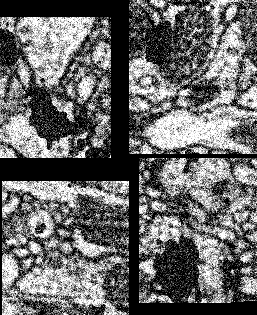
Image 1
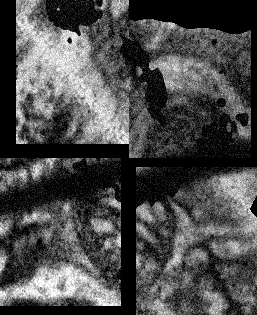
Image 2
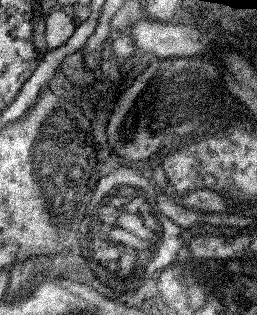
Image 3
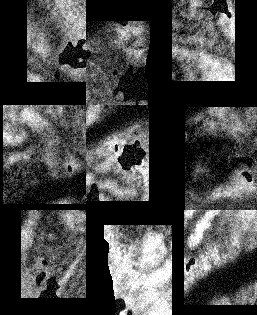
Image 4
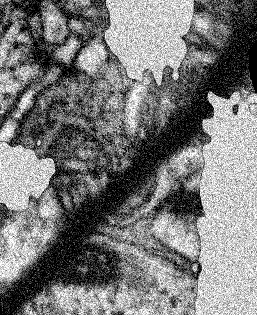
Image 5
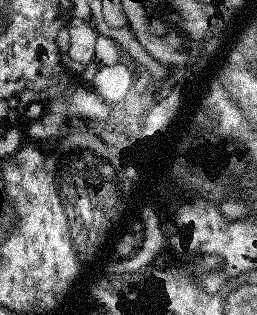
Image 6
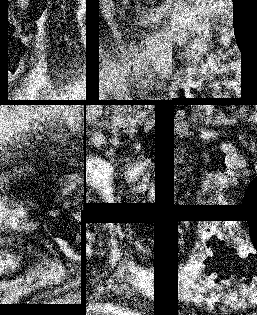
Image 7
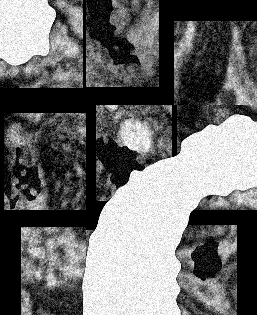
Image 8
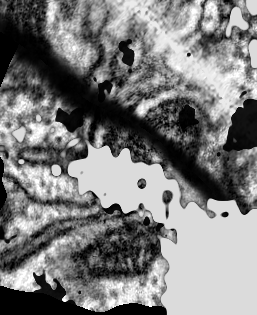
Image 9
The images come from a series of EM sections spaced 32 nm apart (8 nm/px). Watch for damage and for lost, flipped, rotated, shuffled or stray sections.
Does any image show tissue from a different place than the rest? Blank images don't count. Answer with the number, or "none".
1

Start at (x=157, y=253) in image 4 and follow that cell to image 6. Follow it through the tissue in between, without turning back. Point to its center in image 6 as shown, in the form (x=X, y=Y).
(x=82, y=51)

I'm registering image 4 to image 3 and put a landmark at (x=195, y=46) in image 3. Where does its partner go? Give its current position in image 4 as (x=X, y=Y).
(x=24, y=142)

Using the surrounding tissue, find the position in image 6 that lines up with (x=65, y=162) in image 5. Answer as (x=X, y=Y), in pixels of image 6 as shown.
(x=72, y=173)

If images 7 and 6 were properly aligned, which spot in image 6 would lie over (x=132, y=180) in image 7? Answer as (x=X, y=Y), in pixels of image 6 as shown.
(x=105, y=202)

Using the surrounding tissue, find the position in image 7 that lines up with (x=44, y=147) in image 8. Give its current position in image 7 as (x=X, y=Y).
(x=197, y=169)

